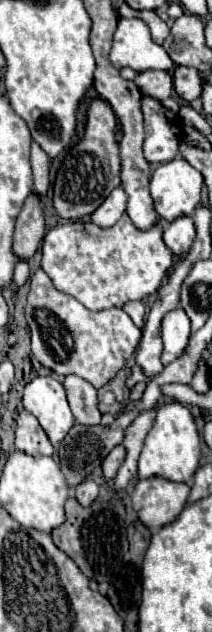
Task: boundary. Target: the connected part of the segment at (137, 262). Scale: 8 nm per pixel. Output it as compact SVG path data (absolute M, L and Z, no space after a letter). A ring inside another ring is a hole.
M127 213L109 229L99 229L89 221L71 221L53 227L43 239L41 253L41 267L53 285L73 295L91 311L123 307L127 301L153 295L173 265L173 251L163 241L161 221L143 231Z

